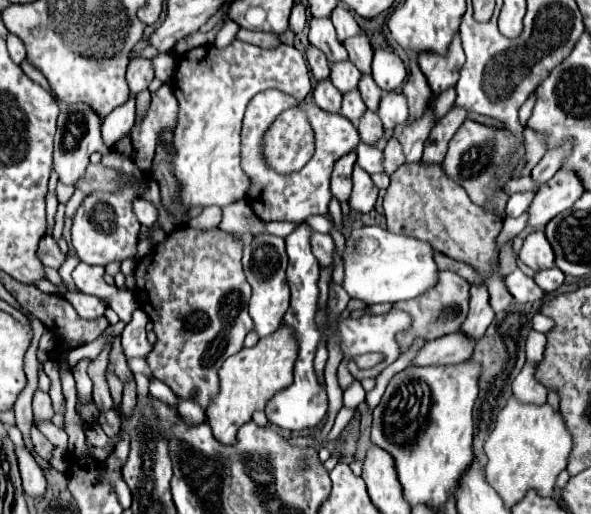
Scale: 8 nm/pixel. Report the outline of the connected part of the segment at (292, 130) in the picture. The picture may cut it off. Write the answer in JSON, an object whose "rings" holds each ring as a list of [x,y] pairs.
{"rings":[[[300,105],[276,117],[262,137],[262,157],[278,173],[300,171],[314,153],[314,133]]]}

